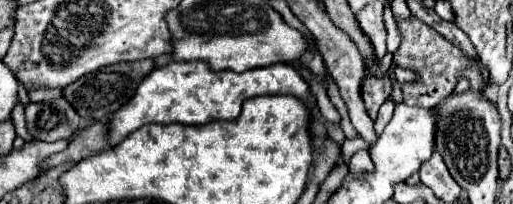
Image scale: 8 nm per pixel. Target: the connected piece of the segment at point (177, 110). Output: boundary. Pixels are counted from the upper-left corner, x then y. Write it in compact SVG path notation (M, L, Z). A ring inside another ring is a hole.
M201 61L193 63L169 63L165 67L153 69L135 89L135 95L119 107L107 119L109 147L119 145L129 133L147 125L147 123L183 123L183 125L203 125L211 121L233 121L241 111L241 103L249 97L257 95L295 95L303 99L313 111L313 137L327 135L325 125L317 121L317 109L309 91L309 85L303 81L299 71L295 71L287 63L275 63L267 67L249 69L243 73L233 71L209 71L209 67Z

